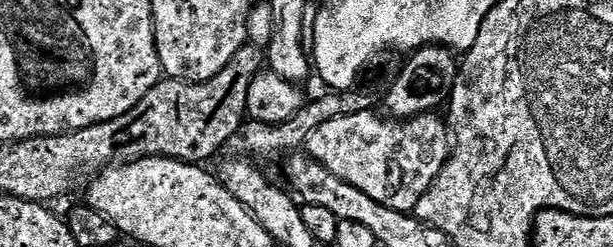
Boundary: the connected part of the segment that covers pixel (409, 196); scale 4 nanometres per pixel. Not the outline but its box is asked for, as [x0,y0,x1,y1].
[306,110,450,212]

